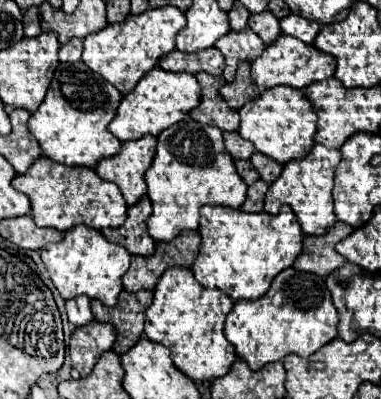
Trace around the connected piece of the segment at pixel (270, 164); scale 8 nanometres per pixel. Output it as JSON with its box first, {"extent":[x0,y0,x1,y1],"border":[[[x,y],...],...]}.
{"extent":[251,152,283,184],"border":[[[255,152],[255,154],[251,156],[251,164],[257,168],[259,176],[261,176],[267,184],[275,182],[277,176],[283,172],[283,164],[279,164],[279,162],[267,158],[267,156],[261,154],[261,152]]]}

